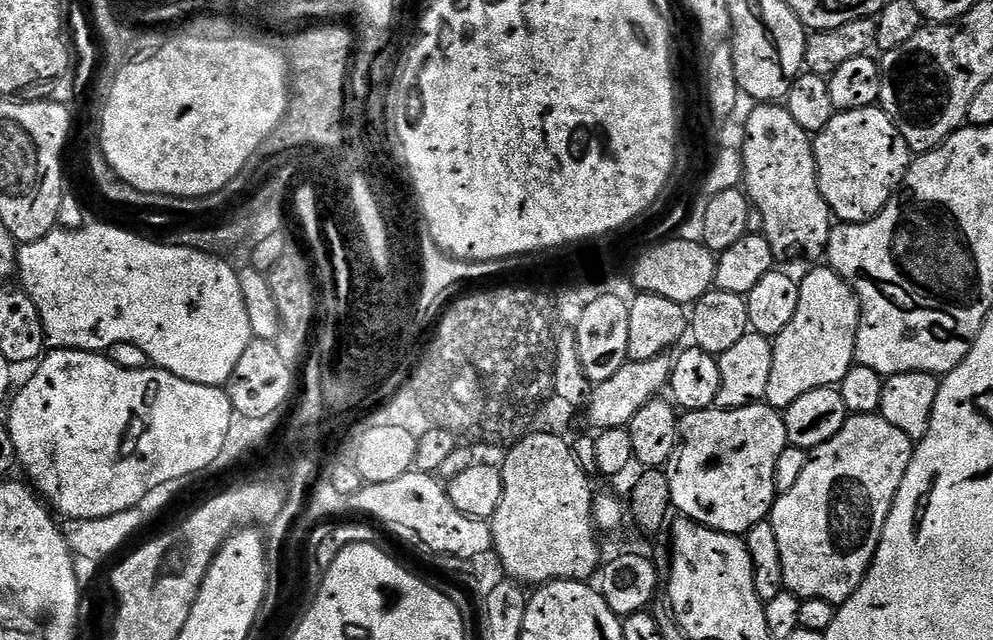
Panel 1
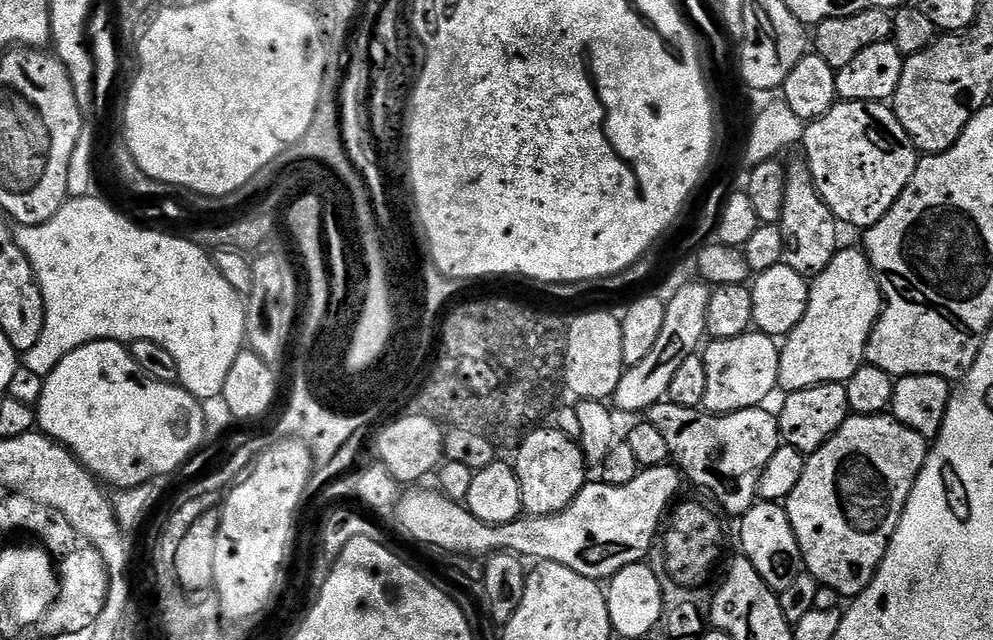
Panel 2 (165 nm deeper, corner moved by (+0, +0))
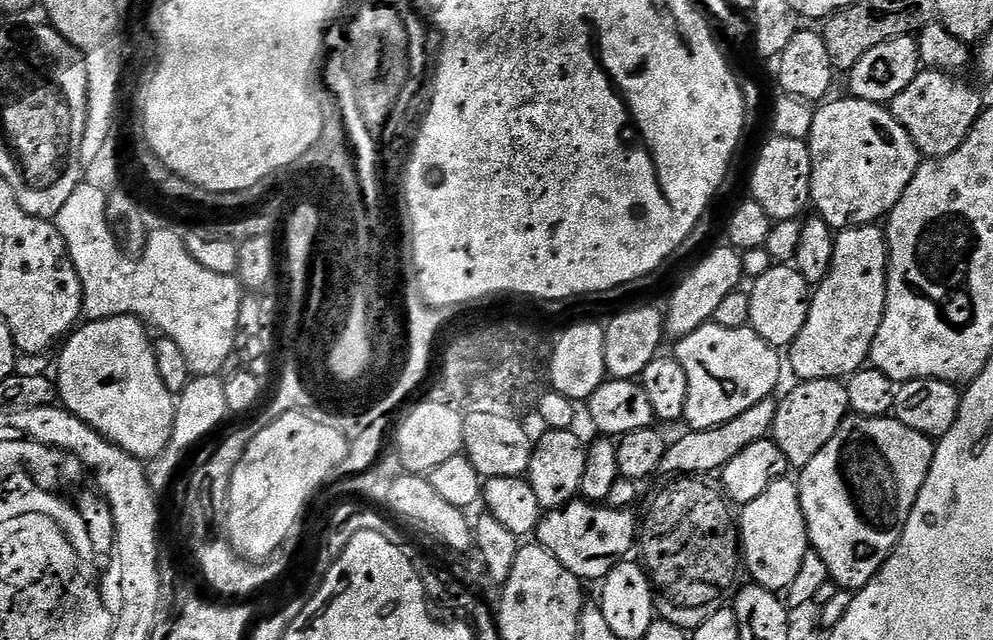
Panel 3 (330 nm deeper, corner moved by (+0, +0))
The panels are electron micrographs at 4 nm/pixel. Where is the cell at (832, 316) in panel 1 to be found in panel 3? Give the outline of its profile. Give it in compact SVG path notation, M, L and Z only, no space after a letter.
M864 224L861 228L846 228L835 233L836 241L834 242L834 258L830 270L826 274L826 278L821 284L815 285L814 291L810 296L808 306L808 317L806 318L806 326L802 326L802 334L798 334L798 338L790 346L786 360L792 363L794 371L800 375L801 381L806 380L840 380L841 378L851 378L855 372L860 371L869 363L872 354L872 343L878 334L878 326L882 326L884 321L884 311L886 310L886 302L888 301L888 237L883 227L876 224Z

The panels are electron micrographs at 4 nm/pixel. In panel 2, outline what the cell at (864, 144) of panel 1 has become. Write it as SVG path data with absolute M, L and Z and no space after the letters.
M871 100L837 102L825 116L819 116L805 127L802 149L808 159L810 183L826 206L835 214L841 225L867 230L874 227L890 210L892 203L899 198L902 190L910 182L918 163L918 149L906 134L902 122L887 103Z

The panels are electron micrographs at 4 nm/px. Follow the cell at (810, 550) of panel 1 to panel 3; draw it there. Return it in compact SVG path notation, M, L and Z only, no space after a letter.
M853 415L844 420L842 426L834 434L834 438L830 438L830 442L826 442L826 446L822 446L822 450L818 450L818 454L814 454L814 458L810 458L810 462L798 476L800 501L808 526L808 543L811 551L822 554L822 560L826 562L831 583L840 585L841 589L844 590L859 590L867 586L878 575L881 568L884 567L884 563L890 558L892 551L898 546L898 542L906 530L910 510L914 510L914 502L918 502L918 494L926 482L926 474L930 474L930 466L935 453L936 444L929 437L918 434L918 430L910 430L910 426L906 426L898 419L883 416Z

